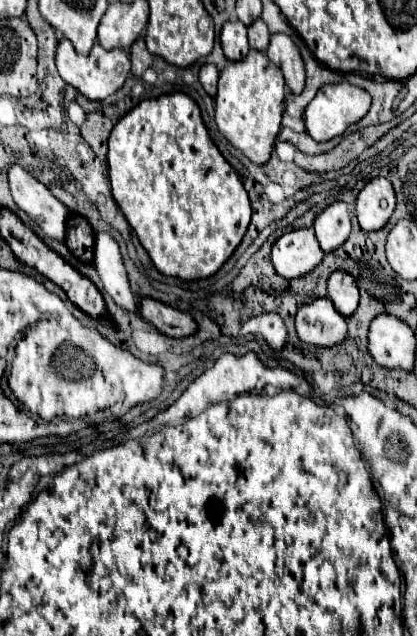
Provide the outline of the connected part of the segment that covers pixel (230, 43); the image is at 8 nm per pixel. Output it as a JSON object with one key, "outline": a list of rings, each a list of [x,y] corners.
{"outline":[[[227,21],[221,29],[221,47],[229,61],[241,61],[249,53],[247,27],[239,21]]]}

